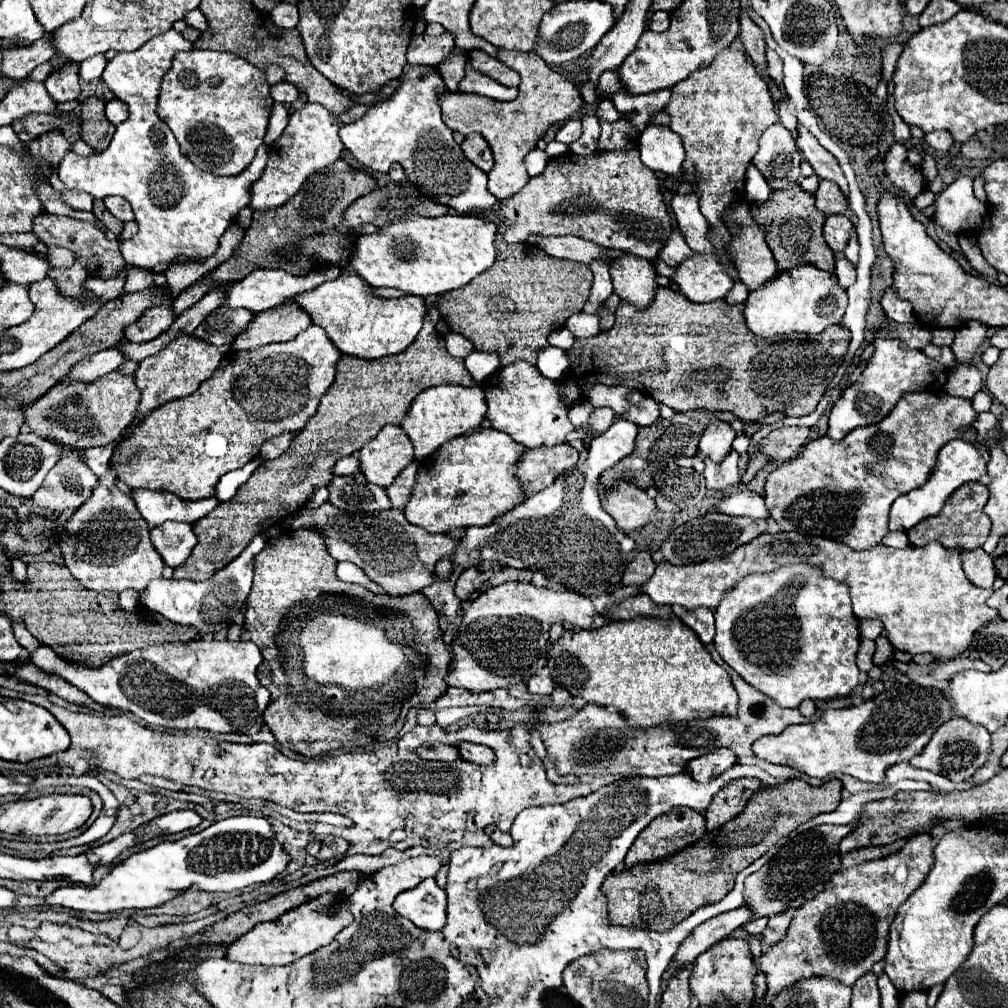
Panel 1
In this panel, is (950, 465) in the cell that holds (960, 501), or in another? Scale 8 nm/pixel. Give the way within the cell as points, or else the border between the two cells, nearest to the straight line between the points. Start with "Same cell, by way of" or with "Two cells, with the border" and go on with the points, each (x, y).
Two cells, with the border (906, 532), (913, 529), (913, 526), (919, 524), (921, 520), (939, 514), (945, 502), (950, 498), (950, 495), (956, 492), (959, 486), (978, 481)

